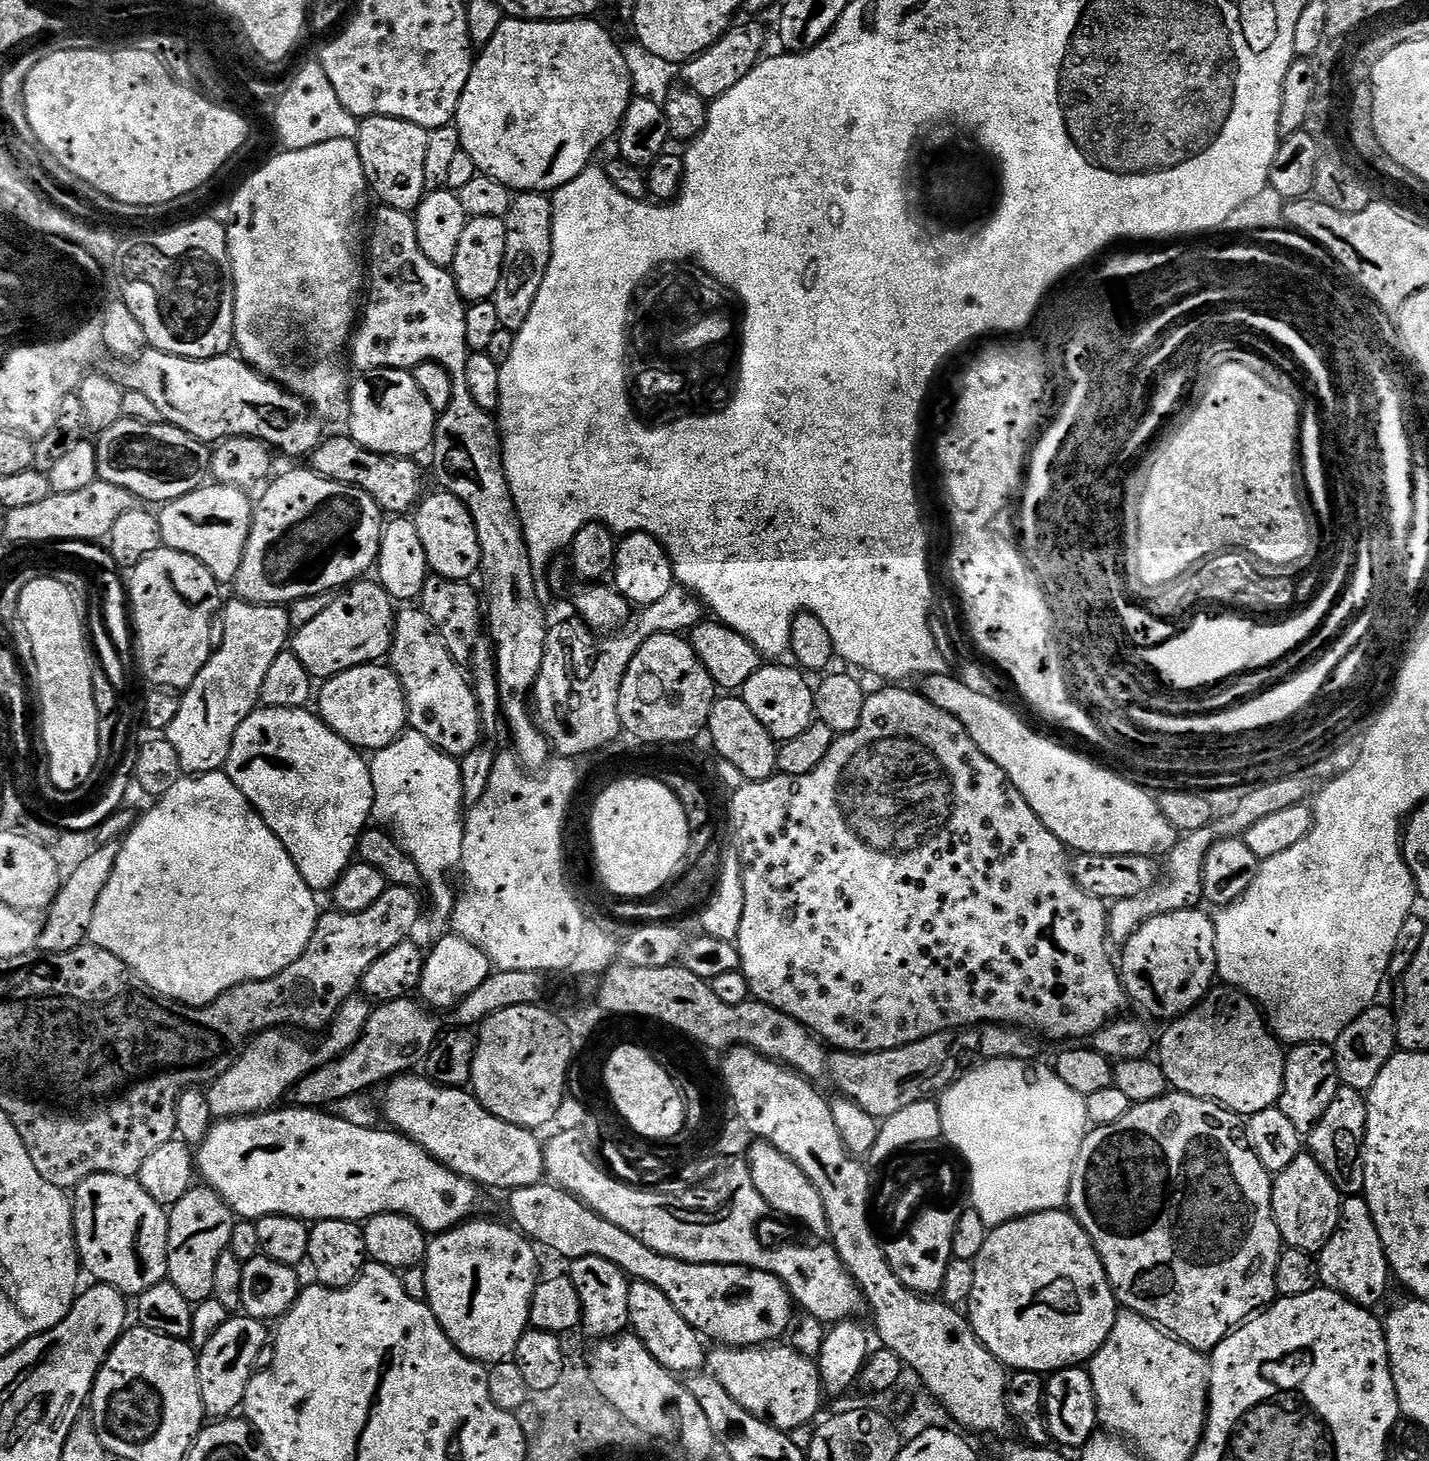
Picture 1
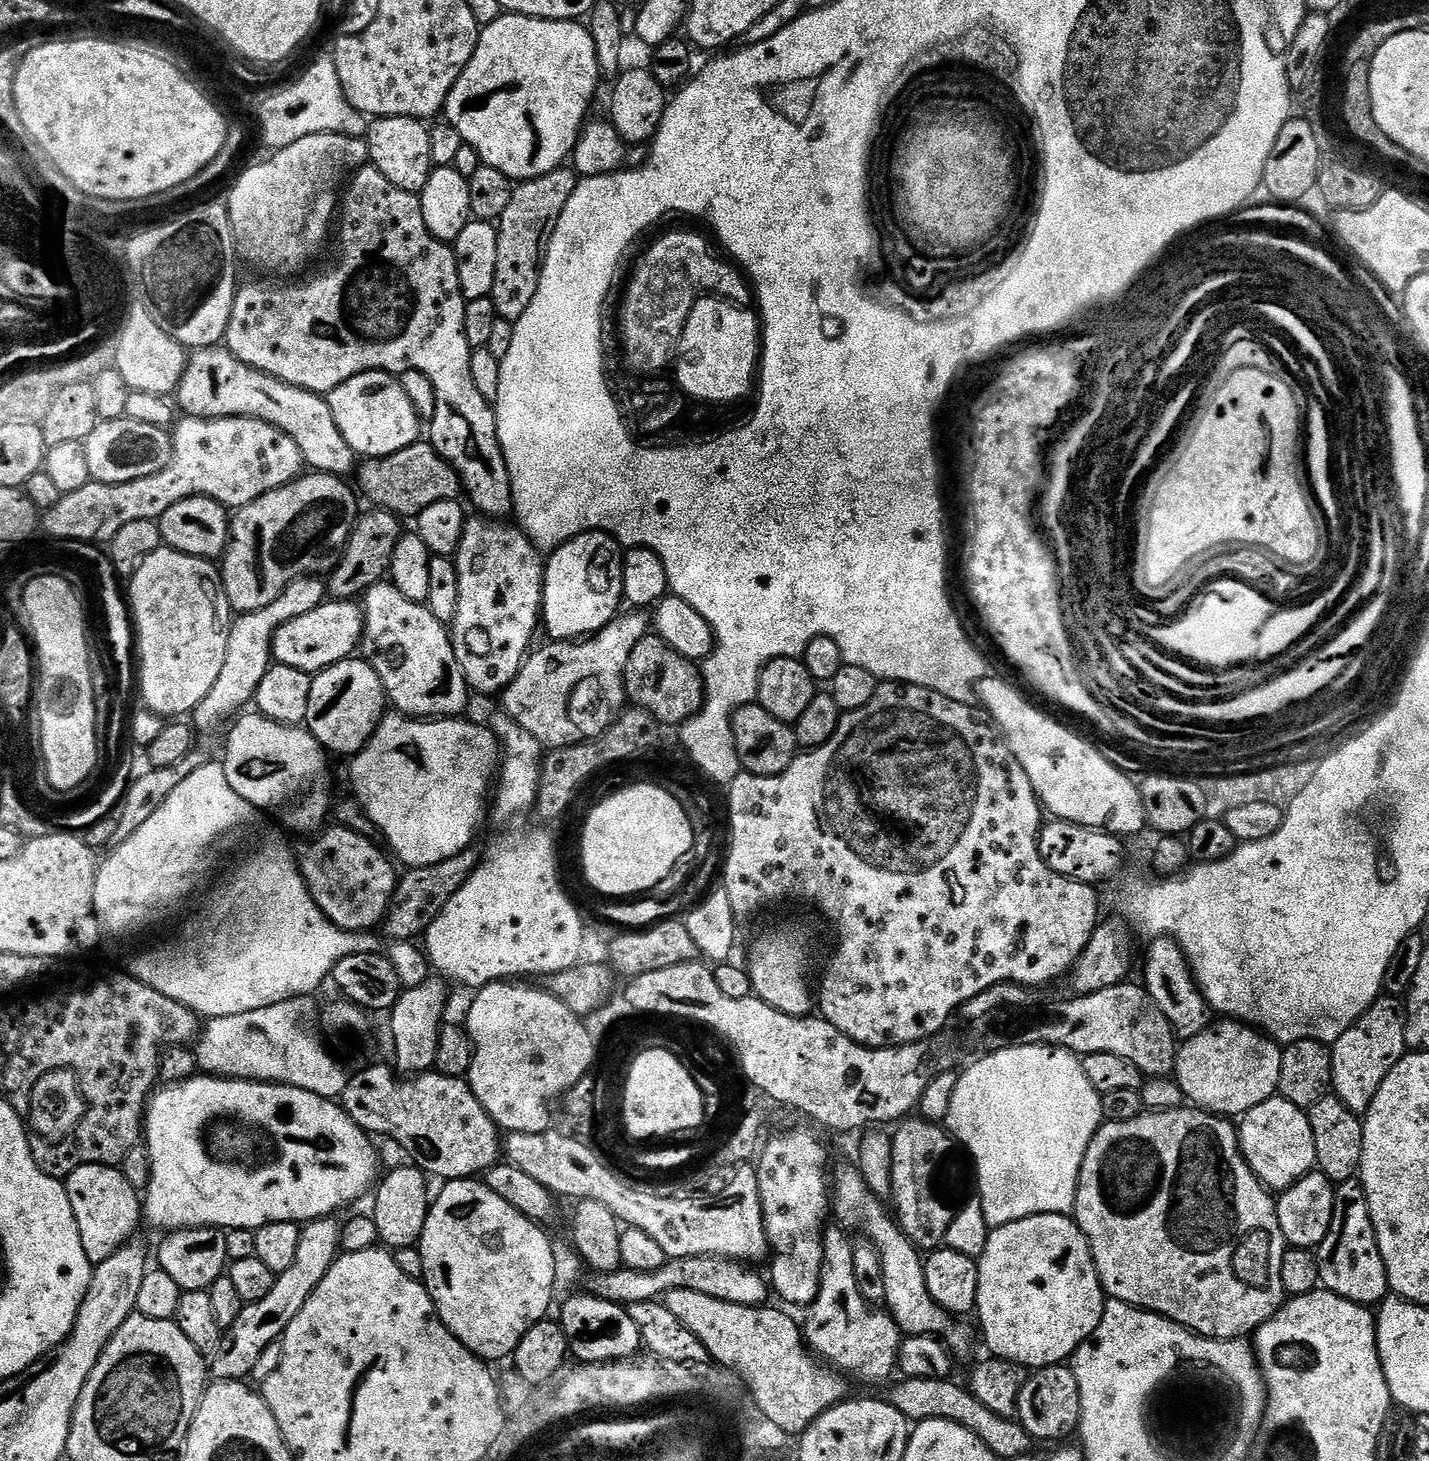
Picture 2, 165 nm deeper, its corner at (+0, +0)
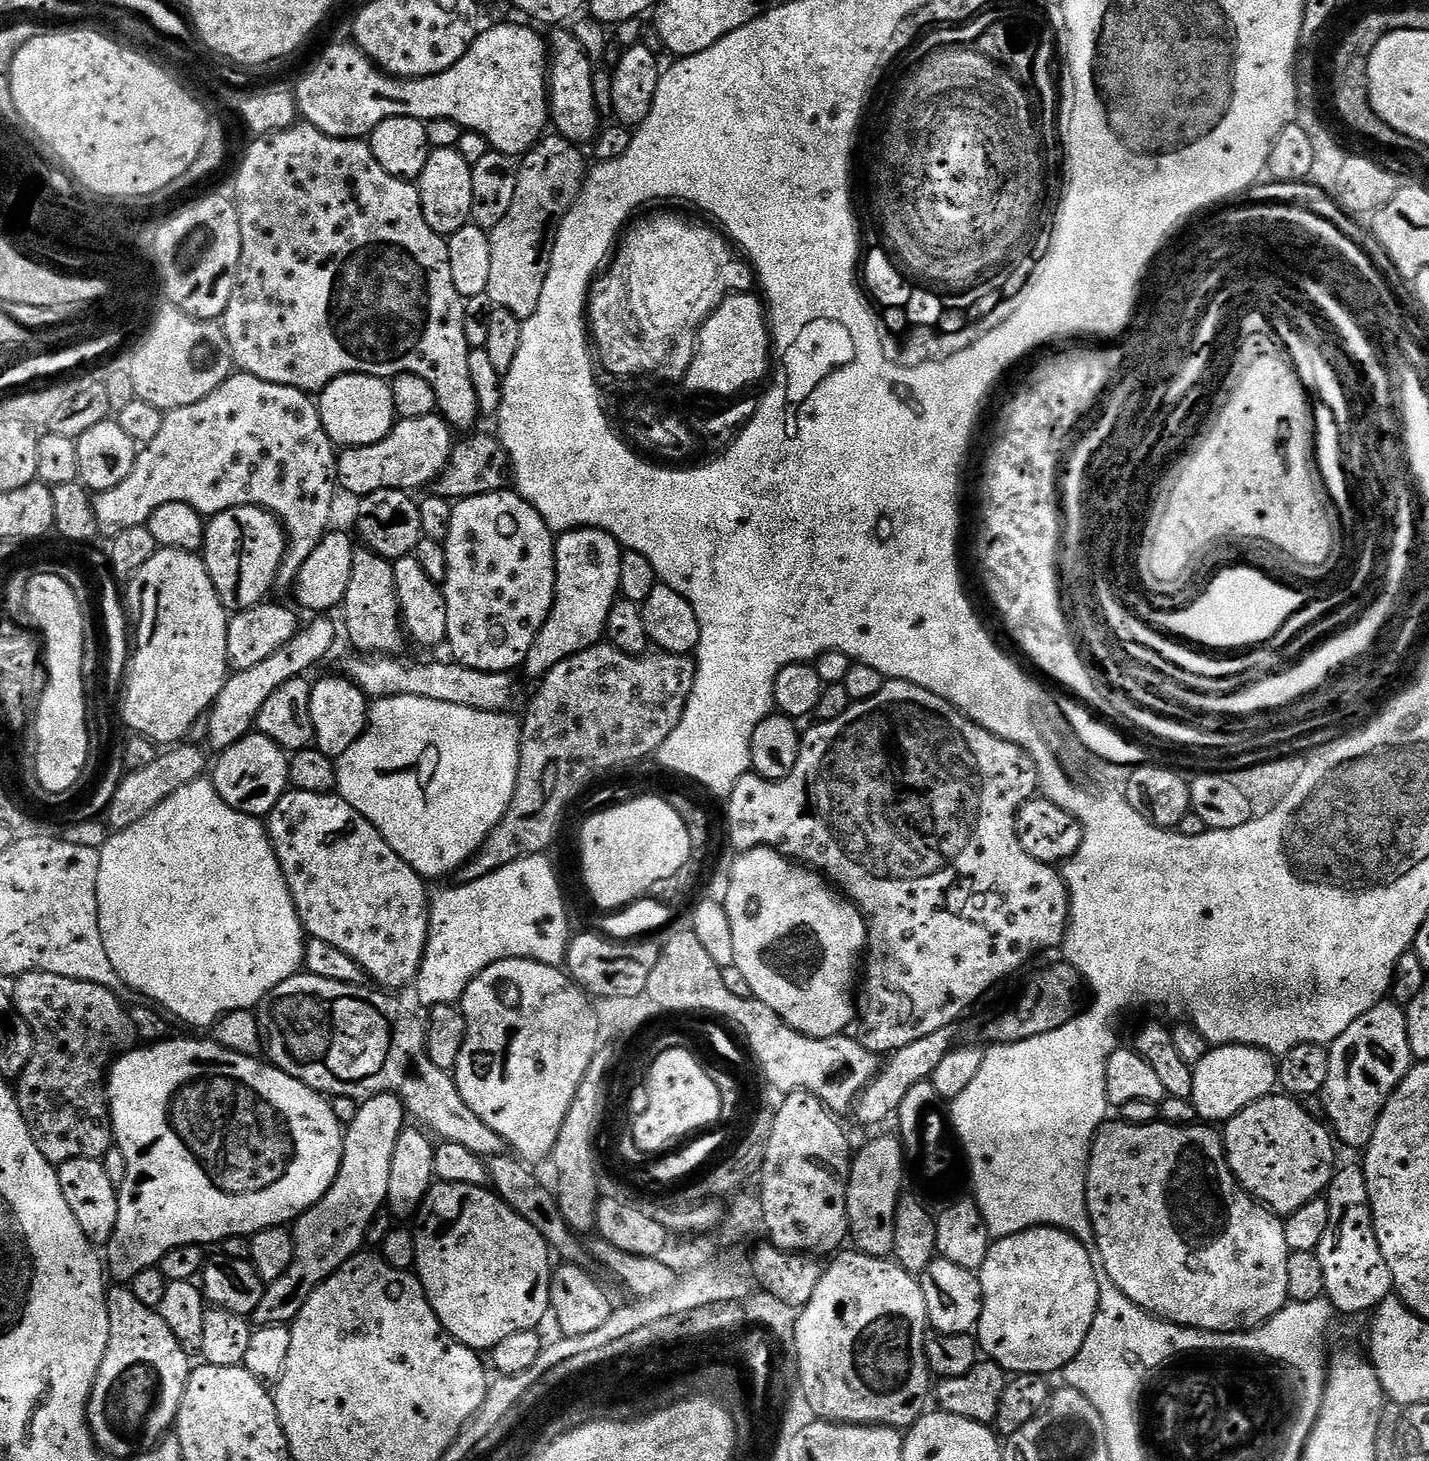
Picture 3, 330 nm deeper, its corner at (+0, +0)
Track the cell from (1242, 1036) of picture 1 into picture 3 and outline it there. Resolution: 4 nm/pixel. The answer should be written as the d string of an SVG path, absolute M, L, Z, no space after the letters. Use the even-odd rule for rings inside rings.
M1222 1044L1219 1046L1209 1047L1207 1054L1199 1060L1198 1063L1192 1068L1192 1105L1196 1107L1197 1117L1204 1122L1216 1122L1212 1120L1220 1120L1219 1122L1227 1122L1233 1120L1238 1113L1242 1110L1246 1110L1246 1106L1250 1106L1254 1102L1258 1102L1262 1098L1273 1095L1277 1091L1278 1081L1276 1079L1276 1066L1278 1060L1277 1057L1272 1056L1268 1052L1263 1052L1261 1048L1251 1048L1245 1044Z

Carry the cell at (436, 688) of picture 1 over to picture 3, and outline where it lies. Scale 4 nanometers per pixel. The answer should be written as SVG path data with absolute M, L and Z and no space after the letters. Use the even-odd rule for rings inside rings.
M357 547L354 554L354 570L350 574L350 586L346 586L346 598L342 605L344 628L348 631L348 640L360 654L379 654L382 656L403 657L405 633L402 631L400 599L396 597L396 570L384 557L371 548Z

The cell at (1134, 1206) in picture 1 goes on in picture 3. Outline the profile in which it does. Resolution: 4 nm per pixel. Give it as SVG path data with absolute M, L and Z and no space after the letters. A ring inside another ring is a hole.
M1123 1122L1105 1123L1092 1139L1092 1151L1088 1154L1088 1184L1086 1202L1088 1217L1094 1226L1096 1235L1095 1255L1103 1275L1110 1278L1112 1287L1118 1289L1129 1302L1136 1304L1152 1316L1160 1320L1182 1327L1197 1328L1200 1332L1251 1332L1259 1328L1274 1314L1283 1310L1289 1303L1286 1290L1286 1262L1289 1250L1286 1246L1284 1220L1271 1208L1248 1195L1236 1181L1236 1175L1230 1170L1228 1158L1224 1154L1224 1142L1215 1127L1203 1123L1166 1124L1126 1124Z

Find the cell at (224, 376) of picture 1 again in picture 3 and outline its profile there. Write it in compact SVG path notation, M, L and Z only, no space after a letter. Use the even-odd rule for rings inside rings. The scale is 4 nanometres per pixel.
M433 414L426 418L410 418L409 420L397 419L393 424L390 434L370 446L361 448L345 447L339 453L336 461L336 475L341 489L344 488L355 498L363 498L374 494L378 490L387 488L399 488L401 490L413 490L412 488L424 488L431 485L442 474L442 470L452 459L454 447L454 429L451 424L444 421L443 416Z

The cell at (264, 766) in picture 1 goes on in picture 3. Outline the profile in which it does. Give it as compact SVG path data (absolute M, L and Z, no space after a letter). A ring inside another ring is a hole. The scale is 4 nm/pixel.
M249 734L215 757L210 779L218 794L234 810L248 816L267 817L289 787L288 756L270 738ZM216 764L216 769L215 768Z

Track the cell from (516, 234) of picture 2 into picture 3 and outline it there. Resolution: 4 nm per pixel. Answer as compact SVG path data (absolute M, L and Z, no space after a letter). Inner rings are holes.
M559 134L545 135L540 143L525 152L516 173L518 186L514 190L514 202L510 202L506 218L502 218L502 222L498 222L498 226L490 230L490 286L486 294L495 307L510 310L510 314L517 316L522 322L529 320L534 310L538 310L542 286L546 286L546 274L550 270L554 233L560 227L564 215L576 205L580 191L584 189L586 167L584 168L584 156L580 152L583 151L577 145Z

